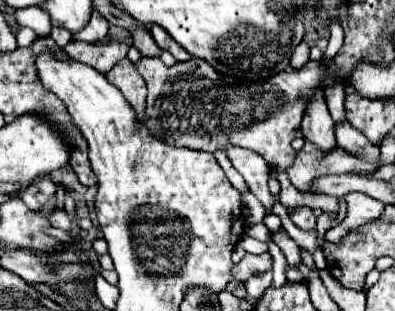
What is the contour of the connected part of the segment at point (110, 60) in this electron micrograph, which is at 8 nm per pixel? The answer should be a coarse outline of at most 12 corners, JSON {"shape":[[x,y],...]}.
{"shape":[[71,40],[63,50],[107,74],[127,56],[125,42]]}

